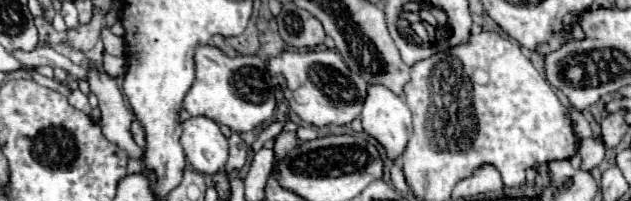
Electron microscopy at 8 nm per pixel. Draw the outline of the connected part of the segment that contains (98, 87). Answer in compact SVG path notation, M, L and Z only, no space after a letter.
M96 69L88 71L88 83L90 83L92 93L100 101L100 111L102 111L100 127L102 127L104 137L110 143L118 145L120 149L124 149L128 153L128 157L142 159L144 149L134 143L132 133L130 133L134 113L126 105L124 95L118 89L118 83L114 79L110 79L106 73L100 73Z

